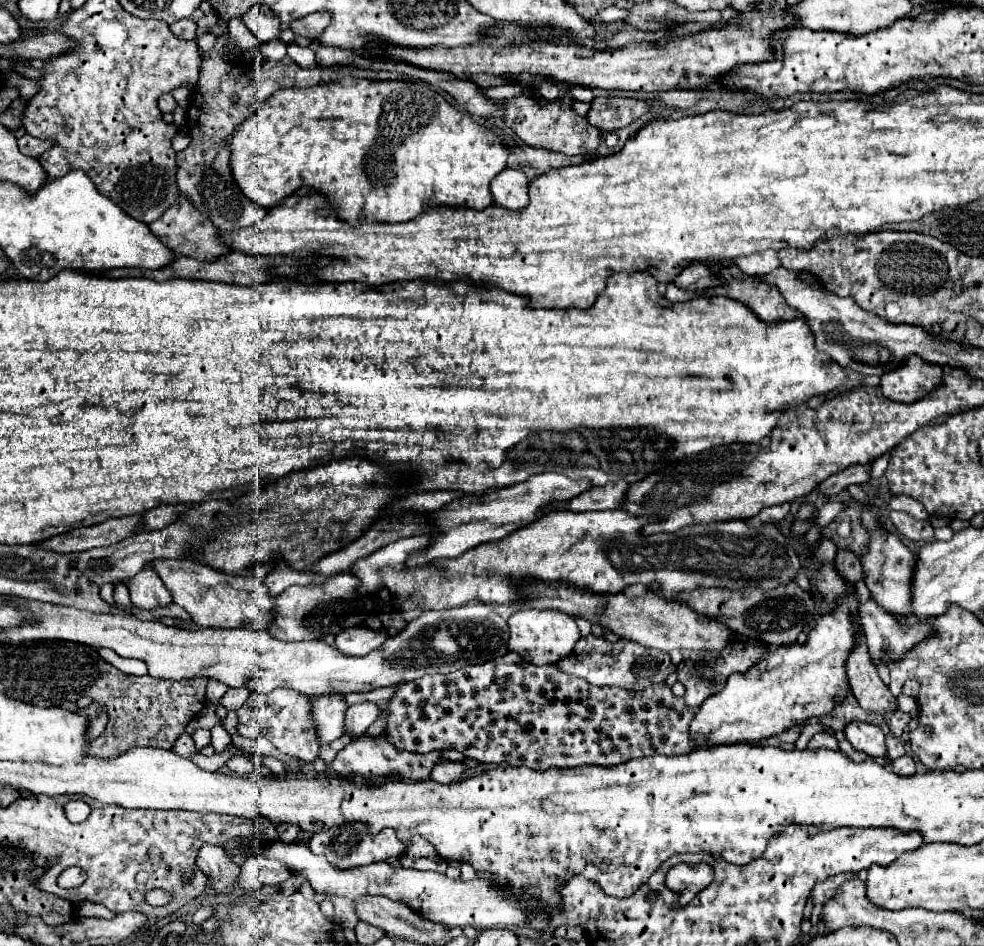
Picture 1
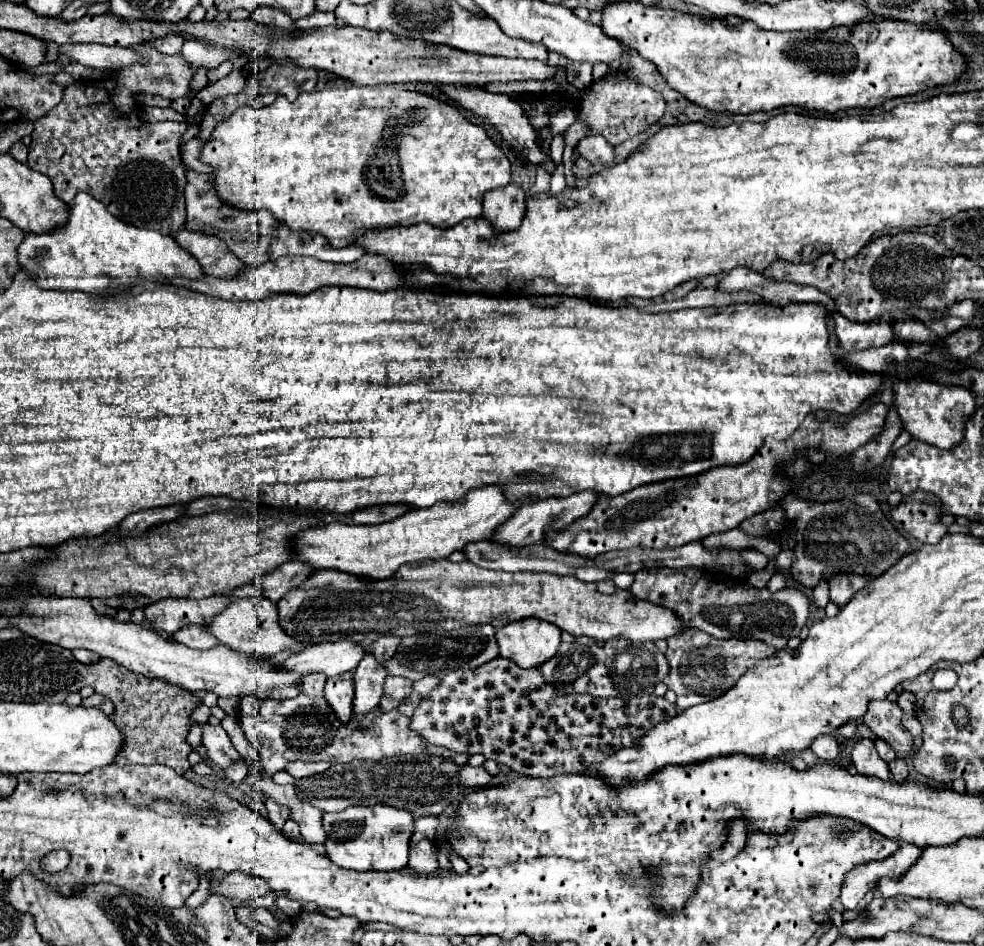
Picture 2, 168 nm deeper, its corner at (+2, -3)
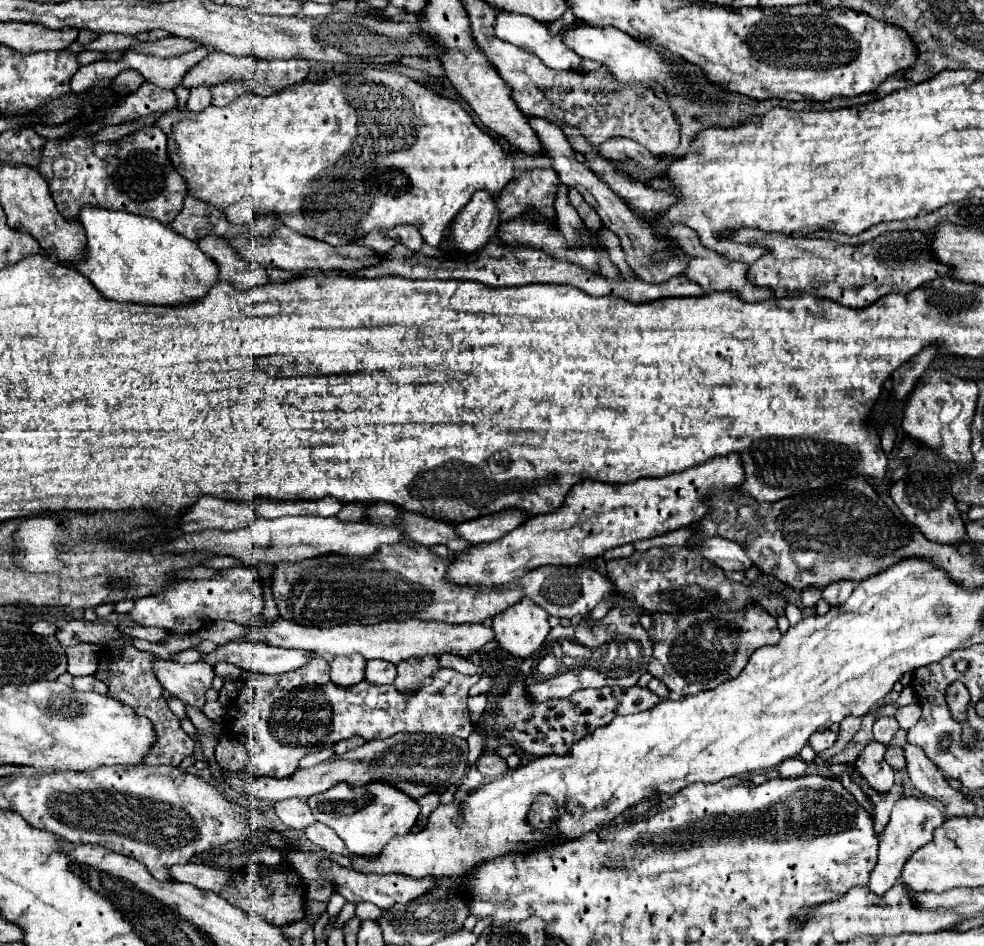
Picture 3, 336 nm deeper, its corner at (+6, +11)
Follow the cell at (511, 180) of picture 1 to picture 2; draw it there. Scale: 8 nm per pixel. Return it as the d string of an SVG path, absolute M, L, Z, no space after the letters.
M509 184L499 190L489 190L483 198L483 214L485 220L497 232L515 230L525 216L525 194L519 186Z

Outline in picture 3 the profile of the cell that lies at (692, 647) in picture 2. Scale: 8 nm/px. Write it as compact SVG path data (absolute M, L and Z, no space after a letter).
M761 608L723 612L721 616L709 616L709 612L685 616L657 612L657 616L651 618L653 628L649 630L649 636L653 642L653 660L649 662L649 672L663 680L677 696L711 690L721 682L735 678L759 646L777 644L781 638L777 620L763 614Z

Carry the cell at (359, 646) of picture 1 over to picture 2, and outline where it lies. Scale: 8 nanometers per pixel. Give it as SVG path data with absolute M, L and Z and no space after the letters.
M323 642L311 646L299 654L289 656L279 666L281 670L293 670L295 674L313 674L323 672L325 676L337 676L343 672L353 672L361 662L363 648L353 642Z

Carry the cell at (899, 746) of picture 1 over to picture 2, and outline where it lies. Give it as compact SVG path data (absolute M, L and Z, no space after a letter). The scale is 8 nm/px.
M877 738L877 740L875 740L875 748L877 748L879 756L881 756L885 762L891 762L891 760L895 760L895 752L893 752L893 748L891 748L891 746L889 746L885 740Z

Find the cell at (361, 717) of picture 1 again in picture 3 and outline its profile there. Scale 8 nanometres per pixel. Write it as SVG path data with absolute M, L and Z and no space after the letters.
M367 660L365 680L371 684L393 684L395 680L395 664L387 660Z

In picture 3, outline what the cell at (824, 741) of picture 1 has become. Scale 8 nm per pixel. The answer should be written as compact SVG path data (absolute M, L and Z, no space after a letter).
M825 730L825 732L815 732L815 736L811 736L809 740L809 746L815 750L815 752L823 752L827 748L831 748L837 740L837 734L831 732L831 730Z

